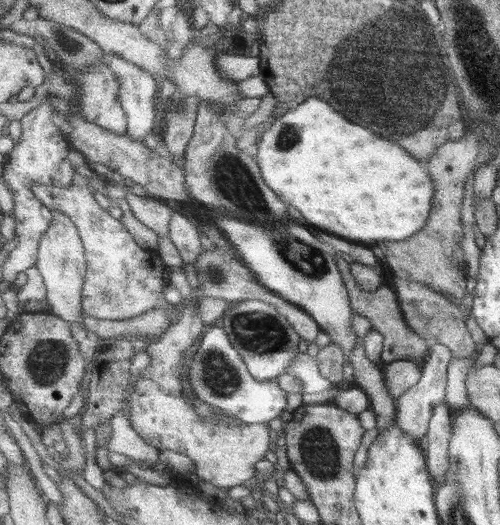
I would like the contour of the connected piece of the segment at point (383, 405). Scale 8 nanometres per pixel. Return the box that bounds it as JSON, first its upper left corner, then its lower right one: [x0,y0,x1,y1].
[346,335,395,431]

